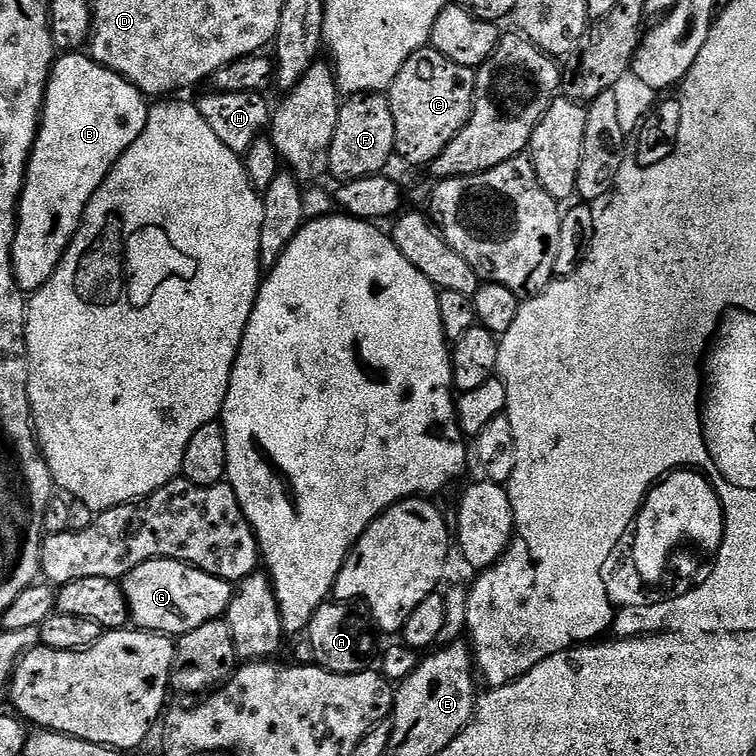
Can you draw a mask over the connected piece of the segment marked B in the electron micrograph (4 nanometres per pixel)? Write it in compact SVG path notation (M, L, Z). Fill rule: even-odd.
M83 51L70 52L61 55L52 65L52 72L48 76L48 89L44 95L44 111L40 113L40 129L36 132L36 141L32 147L32 153L28 159L28 173L24 175L24 189L20 191L20 209L16 211L16 237L14 238L14 250L12 251L12 265L18 286L26 294L36 292L52 277L58 262L64 257L64 251L67 250L69 242L74 238L74 234L80 229L80 220L84 216L86 206L90 202L92 195L102 186L102 182L110 174L110 170L118 162L118 158L142 134L146 126L148 117L149 101L143 92L137 90L126 78L119 76L117 72L111 72L103 64L97 64L91 55Z

